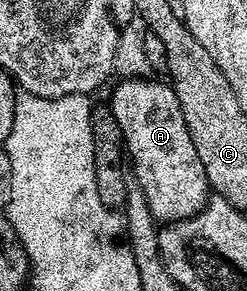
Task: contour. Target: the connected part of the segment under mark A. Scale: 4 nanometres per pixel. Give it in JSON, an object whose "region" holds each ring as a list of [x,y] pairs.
{"region":[[[128,77],[120,81],[112,95],[110,110],[124,134],[127,158],[132,158],[136,166],[134,180],[145,194],[150,215],[161,224],[171,225],[201,211],[210,196],[210,186],[174,89],[167,82],[155,83],[144,78]]]}

